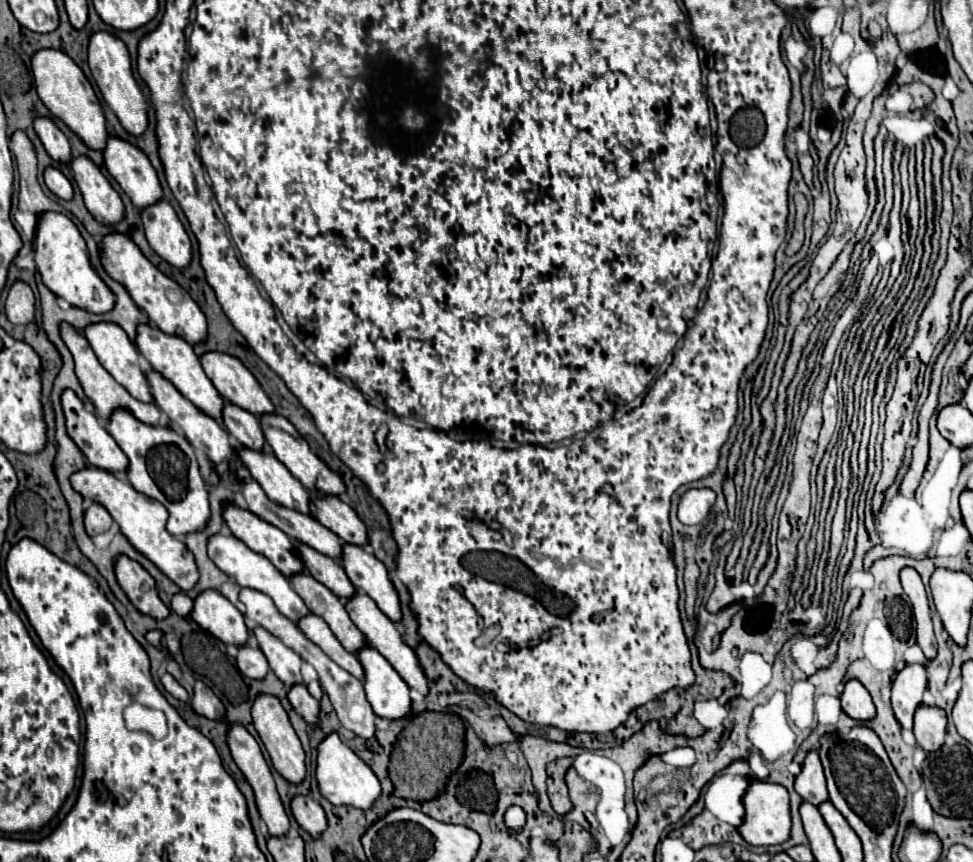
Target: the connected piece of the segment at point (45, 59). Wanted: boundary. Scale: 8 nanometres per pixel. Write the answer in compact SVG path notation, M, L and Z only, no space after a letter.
M42 49L32 59L32 71L36 81L36 91L42 99L42 103L50 109L50 113L58 119L62 119L90 149L104 151L108 143L108 129L106 119L102 113L102 105L94 95L92 85L84 77L82 69L64 53L56 49Z

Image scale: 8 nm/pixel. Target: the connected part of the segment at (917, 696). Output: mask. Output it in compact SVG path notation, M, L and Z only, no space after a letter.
M906 665L894 679L892 685L892 709L904 729L912 729L914 713L922 705L928 677L922 665Z

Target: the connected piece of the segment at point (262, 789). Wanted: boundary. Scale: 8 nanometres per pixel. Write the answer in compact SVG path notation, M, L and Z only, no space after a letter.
M236 723L228 731L228 745L230 745L230 751L232 751L232 757L234 757L236 765L240 767L240 771L244 773L244 777L248 779L248 783L254 789L256 805L258 805L258 811L260 811L260 815L262 815L262 819L264 819L264 823L268 827L268 835L272 835L272 837L284 837L284 835L288 835L288 831L290 831L290 819L288 819L288 815L284 811L284 805L282 805L280 795L276 791L270 767L268 767L268 763L266 763L266 759L264 759L264 755L260 751L258 741L240 723Z

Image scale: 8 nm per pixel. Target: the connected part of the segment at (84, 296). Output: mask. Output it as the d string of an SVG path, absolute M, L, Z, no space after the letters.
M44 213L38 223L36 233L36 251L34 261L38 265L38 271L42 275L44 285L58 297L64 297L70 305L80 307L88 313L108 313L114 309L116 297L110 291L110 287L98 277L98 273L92 269L88 261L88 249L86 243L78 231L78 227L62 213Z

